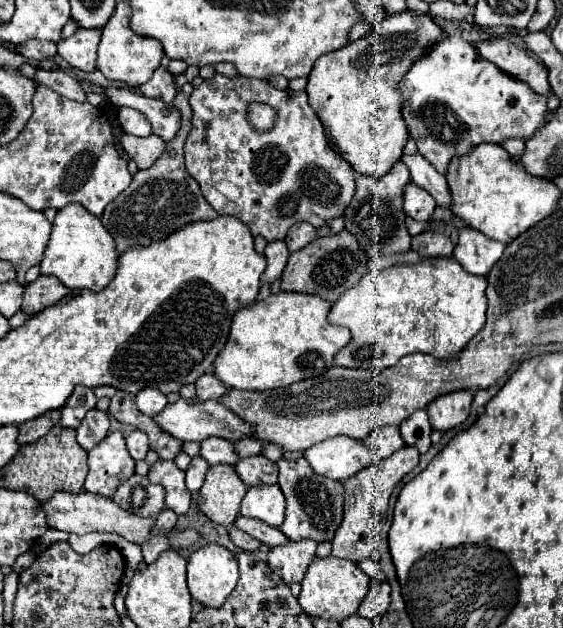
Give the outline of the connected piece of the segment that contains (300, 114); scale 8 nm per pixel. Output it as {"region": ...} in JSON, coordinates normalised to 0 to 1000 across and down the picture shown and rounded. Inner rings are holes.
{"region":[[[382,116],[378,126],[361,129],[336,154],[343,170],[343,202],[329,225],[329,263],[339,282],[357,295],[364,317],[389,342],[414,342],[435,355],[449,377],[464,374],[474,384],[506,381],[520,355],[545,352],[560,361],[577,361],[595,346],[606,346],[631,307],[631,275],[584,228],[574,196],[549,170],[542,145],[506,142],[496,145],[474,129],[442,123],[396,123]],[[442,164],[471,164],[488,180],[488,202],[478,209],[456,209],[442,189]]]}

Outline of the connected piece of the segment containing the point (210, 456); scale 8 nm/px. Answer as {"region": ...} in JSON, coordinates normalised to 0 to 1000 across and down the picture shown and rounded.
{"region":[[[371,696],[357,702],[357,728],[371,740],[417,740],[425,734],[425,725],[414,705],[385,696]]]}

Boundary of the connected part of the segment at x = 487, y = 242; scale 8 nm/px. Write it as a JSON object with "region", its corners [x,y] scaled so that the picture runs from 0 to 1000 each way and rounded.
{"region":[[[815,365],[815,387],[808,390],[805,409],[840,438],[865,438],[901,393],[890,384],[876,384],[844,365]]]}

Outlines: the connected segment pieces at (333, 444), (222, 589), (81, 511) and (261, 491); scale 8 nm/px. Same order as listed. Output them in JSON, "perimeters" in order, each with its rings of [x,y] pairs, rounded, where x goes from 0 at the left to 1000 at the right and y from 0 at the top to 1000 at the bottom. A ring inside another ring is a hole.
{"perimeters":[[[[591,696],[563,705],[542,718],[542,731],[556,750],[595,766],[613,766],[638,753],[645,744],[666,737],[666,728],[648,712],[648,705],[620,696]]],[[[364,868],[343,877],[332,893],[336,944],[364,967],[393,967],[417,938],[421,919],[421,893],[393,868]]],[[[101,782],[87,798],[73,801],[76,811],[83,814],[83,826],[87,826],[87,839],[119,846],[119,849],[137,849],[137,852],[151,852],[158,846],[179,846],[179,849],[208,849],[218,858],[226,858],[229,865],[240,868],[254,868],[275,839],[275,826],[272,823],[247,823],[236,817],[226,817],[222,811],[208,807],[194,791],[183,788],[169,788],[169,785],[140,785],[140,788],[123,788],[112,782]]],[[[496,772],[446,775],[428,798],[428,820],[460,826],[481,839],[496,839],[506,823],[506,791]]]]}

